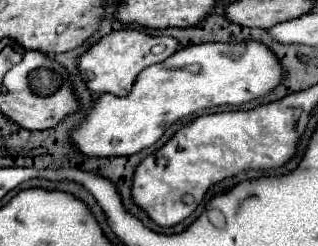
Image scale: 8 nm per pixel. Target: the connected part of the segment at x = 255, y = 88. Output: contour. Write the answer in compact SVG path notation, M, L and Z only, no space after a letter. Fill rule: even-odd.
M247 40L247 50L241 56L241 60L231 60L221 52L221 44L219 42L207 42L207 44L195 44L195 46L185 46L181 50L181 60L175 62L173 58L153 64L149 68L145 68L135 84L129 96L113 96L113 94L103 94L93 110L89 112L89 116L79 124L79 128L73 132L71 142L85 154L85 156L129 156L135 154L143 148L153 146L163 132L167 130L167 124L175 124L177 120L185 118L185 116L193 116L201 110L207 108L215 108L221 104L231 104L231 106L241 106L247 104L255 98L263 98L269 92L273 92L279 84L279 80L283 78L283 66L279 64L279 58L275 56L275 52L265 46L259 40ZM189 66L199 66L199 72L191 72Z

